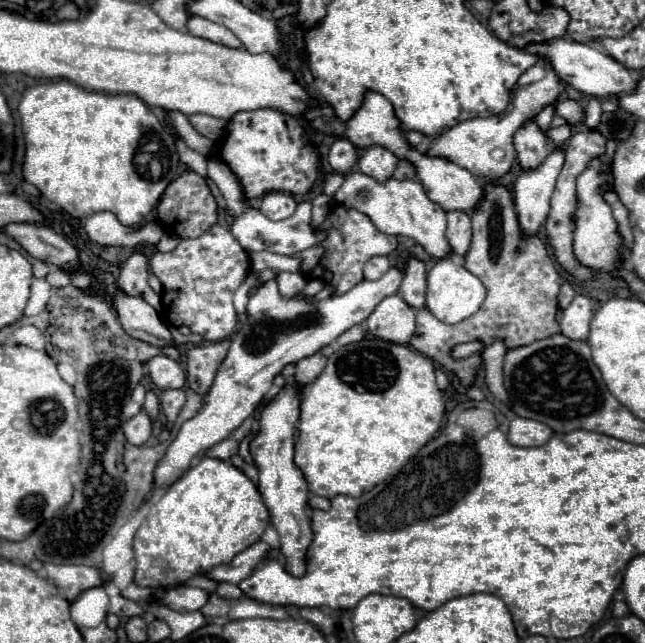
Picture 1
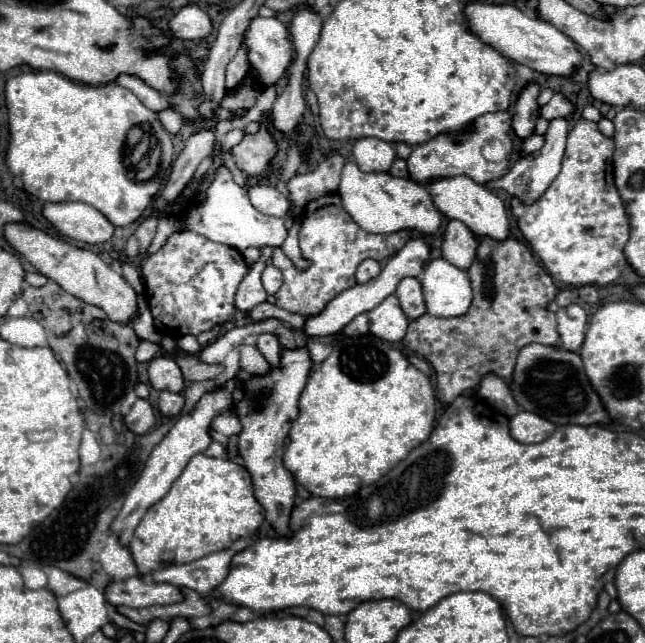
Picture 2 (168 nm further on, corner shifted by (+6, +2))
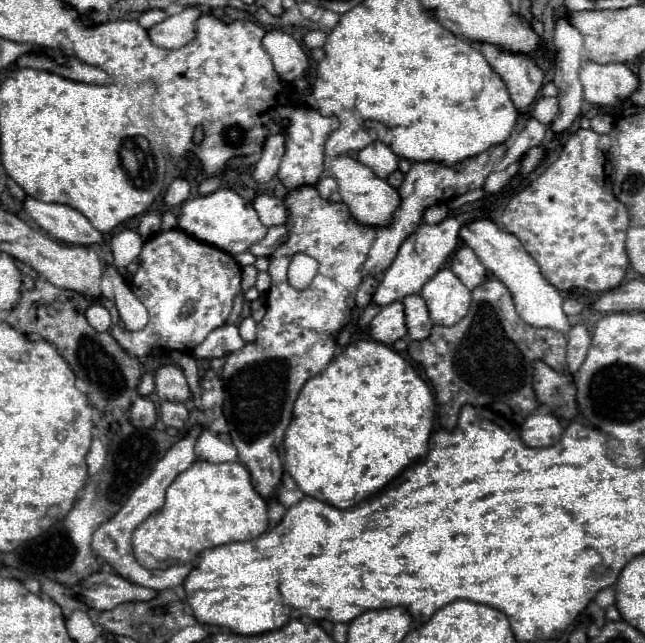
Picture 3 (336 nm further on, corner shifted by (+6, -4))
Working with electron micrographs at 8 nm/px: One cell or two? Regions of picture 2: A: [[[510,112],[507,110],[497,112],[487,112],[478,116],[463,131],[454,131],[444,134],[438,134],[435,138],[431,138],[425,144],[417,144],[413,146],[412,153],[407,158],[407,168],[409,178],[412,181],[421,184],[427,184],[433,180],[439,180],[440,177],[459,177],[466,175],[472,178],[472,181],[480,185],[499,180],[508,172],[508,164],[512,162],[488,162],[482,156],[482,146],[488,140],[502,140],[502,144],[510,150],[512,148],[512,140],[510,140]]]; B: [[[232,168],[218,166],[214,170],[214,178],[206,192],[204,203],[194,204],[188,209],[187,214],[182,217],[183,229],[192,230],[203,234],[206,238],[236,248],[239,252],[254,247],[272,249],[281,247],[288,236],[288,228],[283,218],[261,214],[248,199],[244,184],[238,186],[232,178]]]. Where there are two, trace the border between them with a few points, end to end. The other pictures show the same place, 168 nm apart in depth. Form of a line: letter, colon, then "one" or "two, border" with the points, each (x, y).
A: one
B: one

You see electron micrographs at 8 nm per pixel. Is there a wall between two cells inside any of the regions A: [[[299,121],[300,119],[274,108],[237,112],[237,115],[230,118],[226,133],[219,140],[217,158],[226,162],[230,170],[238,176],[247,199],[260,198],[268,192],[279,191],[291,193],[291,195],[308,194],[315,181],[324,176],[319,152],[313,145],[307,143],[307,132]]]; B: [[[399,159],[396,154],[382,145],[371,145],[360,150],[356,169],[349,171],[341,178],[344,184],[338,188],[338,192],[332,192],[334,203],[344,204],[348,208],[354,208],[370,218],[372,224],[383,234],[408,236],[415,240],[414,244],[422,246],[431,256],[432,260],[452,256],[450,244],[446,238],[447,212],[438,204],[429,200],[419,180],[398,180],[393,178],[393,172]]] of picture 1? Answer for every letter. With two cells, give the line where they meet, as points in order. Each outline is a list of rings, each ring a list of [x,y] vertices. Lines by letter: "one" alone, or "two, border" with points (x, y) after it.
A: one
B: two, border (355, 169), (381, 182), (390, 176), (392, 177)

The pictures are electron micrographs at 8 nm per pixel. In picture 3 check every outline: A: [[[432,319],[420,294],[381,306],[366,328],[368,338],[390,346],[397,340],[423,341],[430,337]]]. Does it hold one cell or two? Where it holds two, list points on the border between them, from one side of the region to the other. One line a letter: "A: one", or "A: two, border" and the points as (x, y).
A: two, border (401, 300), (404, 308), (406, 336), (408, 338)

